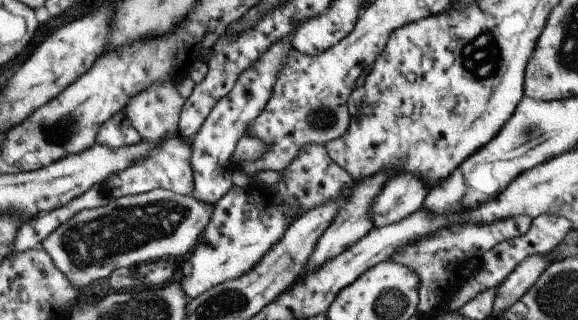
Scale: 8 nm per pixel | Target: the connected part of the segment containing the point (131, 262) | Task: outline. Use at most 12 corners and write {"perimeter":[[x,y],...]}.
{"perimeter":[[162,188],[40,242],[72,286],[190,254],[213,204]]}

